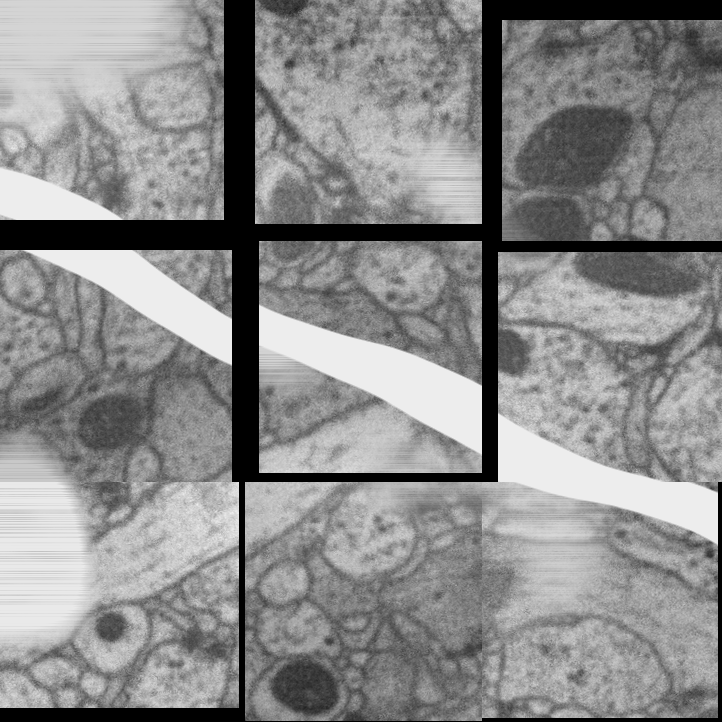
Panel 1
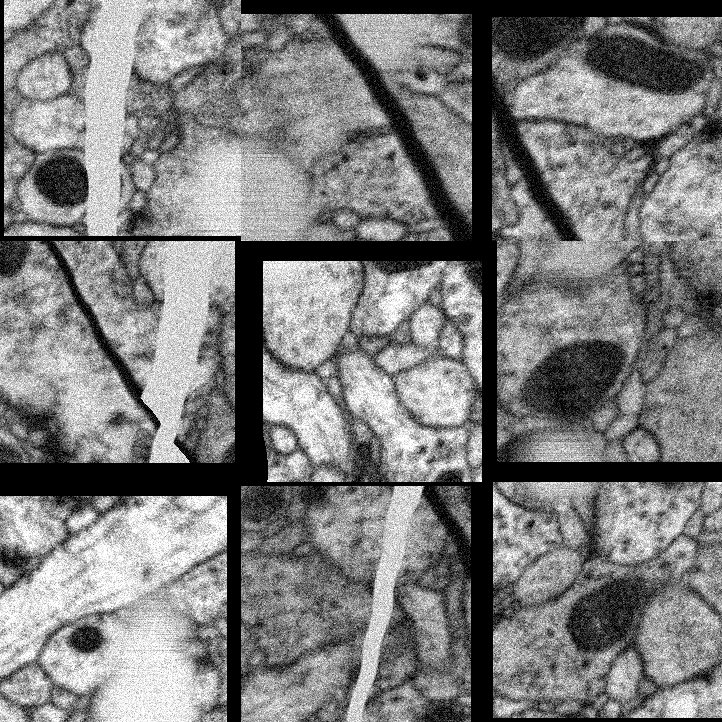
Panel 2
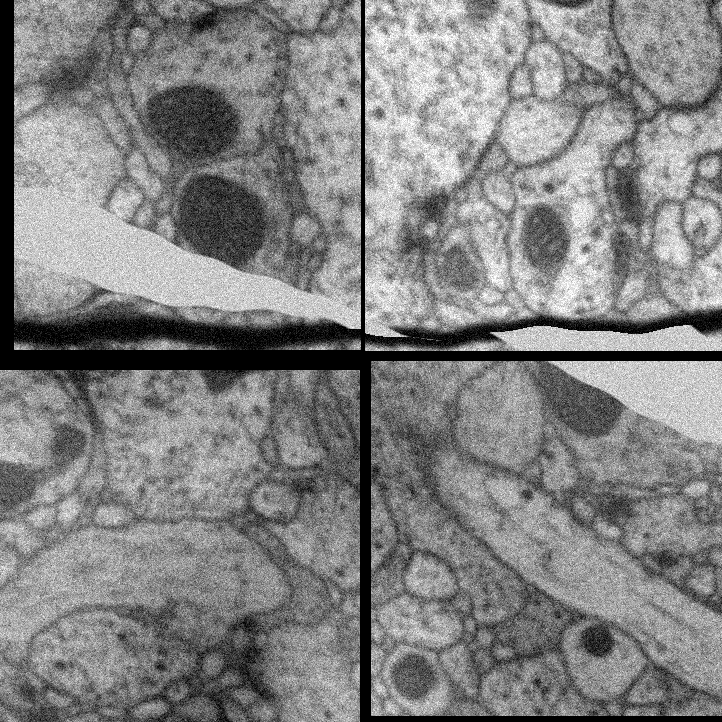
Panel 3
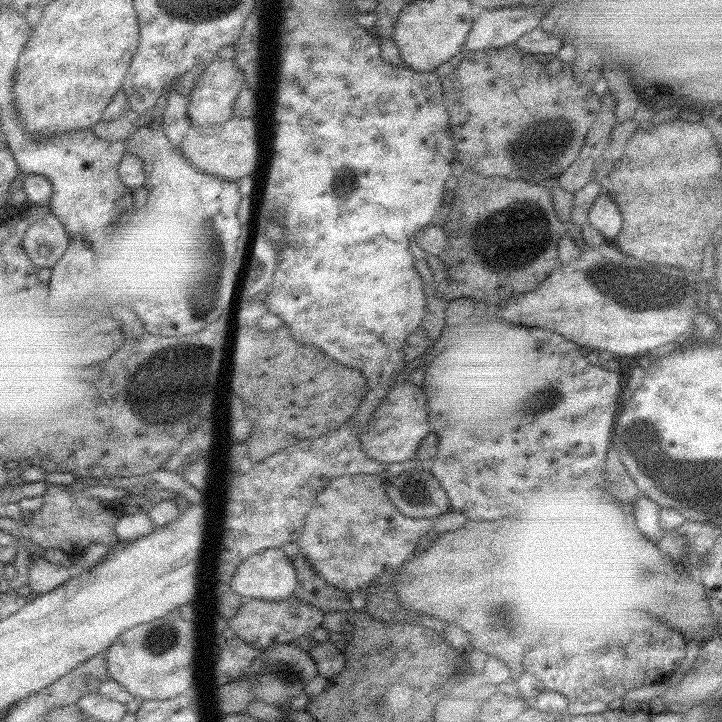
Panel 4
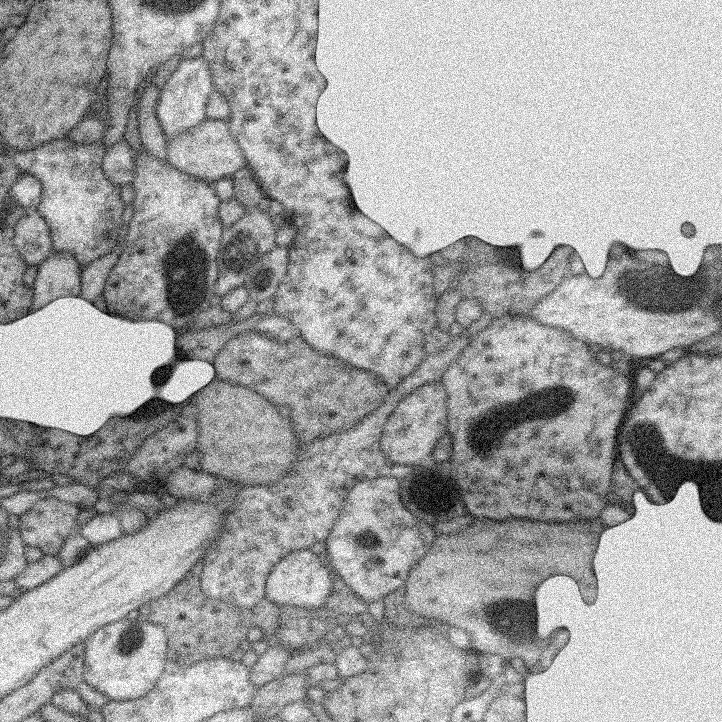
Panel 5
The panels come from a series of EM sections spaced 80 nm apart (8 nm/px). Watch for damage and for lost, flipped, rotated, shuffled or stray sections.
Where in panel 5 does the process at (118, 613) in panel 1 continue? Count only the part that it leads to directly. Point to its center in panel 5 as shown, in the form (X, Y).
(124, 660)

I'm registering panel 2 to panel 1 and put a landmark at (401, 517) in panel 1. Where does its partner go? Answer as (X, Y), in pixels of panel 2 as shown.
(204, 2)

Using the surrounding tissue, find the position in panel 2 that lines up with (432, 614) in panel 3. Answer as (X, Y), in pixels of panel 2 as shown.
(44, 119)

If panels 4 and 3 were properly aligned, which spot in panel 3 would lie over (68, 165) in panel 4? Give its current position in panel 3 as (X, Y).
(680, 145)

